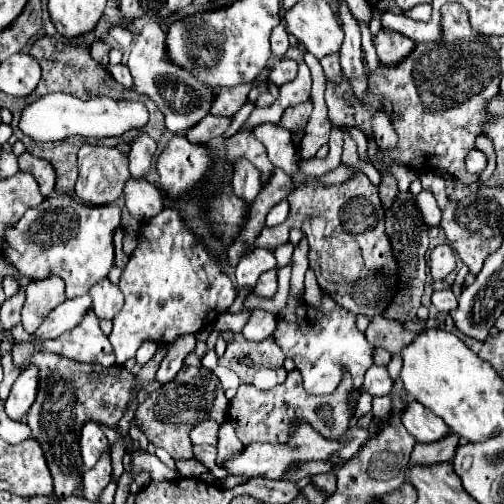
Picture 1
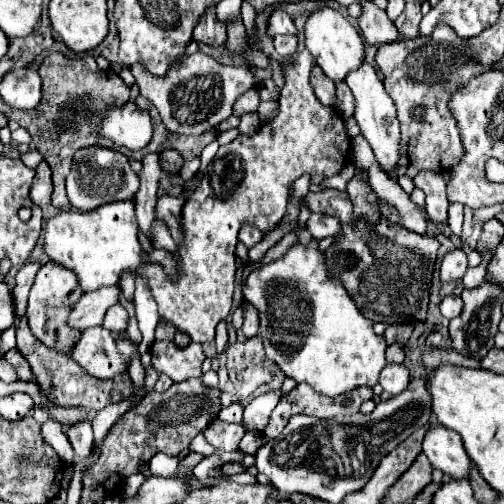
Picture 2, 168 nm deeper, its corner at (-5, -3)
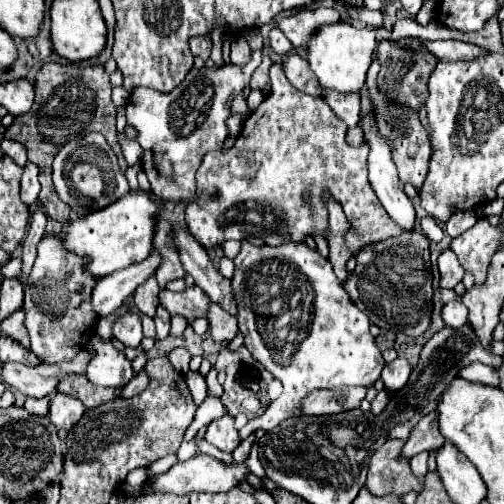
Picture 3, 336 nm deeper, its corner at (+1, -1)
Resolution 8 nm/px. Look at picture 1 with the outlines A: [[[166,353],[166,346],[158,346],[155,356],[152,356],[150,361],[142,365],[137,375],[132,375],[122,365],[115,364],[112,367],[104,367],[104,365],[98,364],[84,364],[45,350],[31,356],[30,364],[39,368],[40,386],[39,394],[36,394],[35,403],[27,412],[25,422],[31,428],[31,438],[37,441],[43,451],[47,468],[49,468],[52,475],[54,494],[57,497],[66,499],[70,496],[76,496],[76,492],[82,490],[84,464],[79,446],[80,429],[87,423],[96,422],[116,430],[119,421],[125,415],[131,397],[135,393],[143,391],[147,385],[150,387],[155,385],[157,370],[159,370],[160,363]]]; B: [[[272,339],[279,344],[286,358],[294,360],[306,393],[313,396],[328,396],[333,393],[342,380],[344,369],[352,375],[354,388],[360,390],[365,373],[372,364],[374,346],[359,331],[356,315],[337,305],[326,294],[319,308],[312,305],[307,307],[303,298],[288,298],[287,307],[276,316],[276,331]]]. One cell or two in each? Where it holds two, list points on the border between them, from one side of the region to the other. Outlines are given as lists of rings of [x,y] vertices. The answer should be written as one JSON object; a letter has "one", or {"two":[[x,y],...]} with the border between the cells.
{"A":"one","B":"one"}

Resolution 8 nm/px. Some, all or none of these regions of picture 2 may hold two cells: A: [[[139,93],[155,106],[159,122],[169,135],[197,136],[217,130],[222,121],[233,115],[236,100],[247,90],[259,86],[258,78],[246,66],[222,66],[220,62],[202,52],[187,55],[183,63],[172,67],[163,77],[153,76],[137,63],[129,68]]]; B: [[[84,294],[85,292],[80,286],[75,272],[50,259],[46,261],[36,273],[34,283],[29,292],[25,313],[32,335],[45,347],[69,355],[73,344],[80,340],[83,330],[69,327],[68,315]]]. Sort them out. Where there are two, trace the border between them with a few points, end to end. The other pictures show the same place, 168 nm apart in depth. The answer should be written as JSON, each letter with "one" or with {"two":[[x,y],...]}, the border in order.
{"A":"one","B":"one"}

